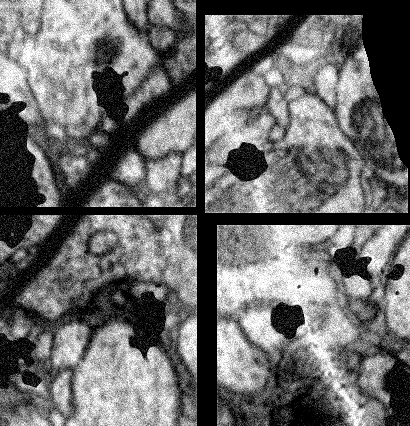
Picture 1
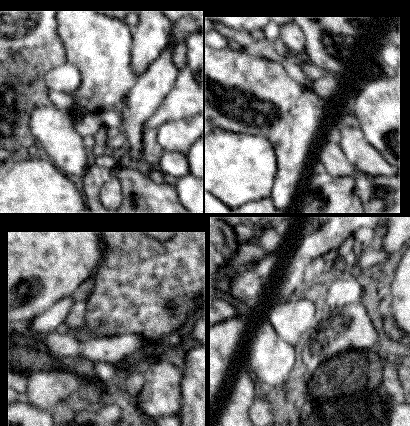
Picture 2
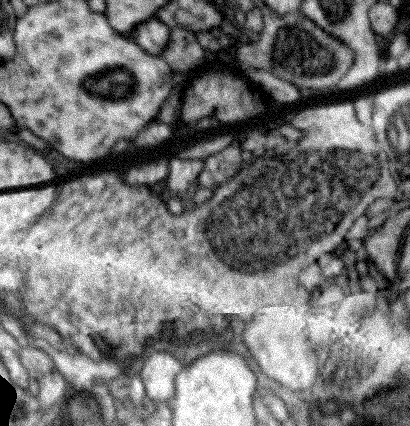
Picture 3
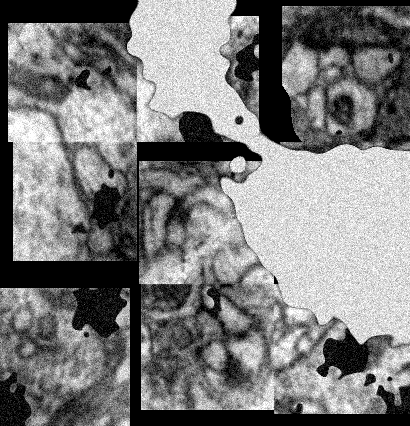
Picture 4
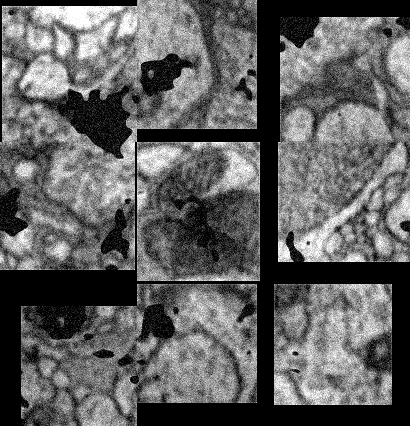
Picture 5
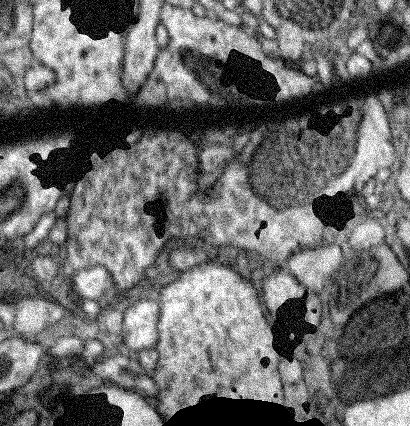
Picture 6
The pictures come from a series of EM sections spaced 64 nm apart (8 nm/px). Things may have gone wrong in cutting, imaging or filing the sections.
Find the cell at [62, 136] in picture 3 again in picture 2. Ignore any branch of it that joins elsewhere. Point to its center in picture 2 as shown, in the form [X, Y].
[99, 46]

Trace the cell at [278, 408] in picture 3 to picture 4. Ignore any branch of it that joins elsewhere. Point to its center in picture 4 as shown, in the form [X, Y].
[100, 243]

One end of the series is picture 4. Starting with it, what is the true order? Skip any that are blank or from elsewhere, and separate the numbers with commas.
4, 2, 6, 1, 5, 3

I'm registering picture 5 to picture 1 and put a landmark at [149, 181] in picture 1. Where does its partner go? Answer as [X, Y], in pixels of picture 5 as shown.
[83, 51]

